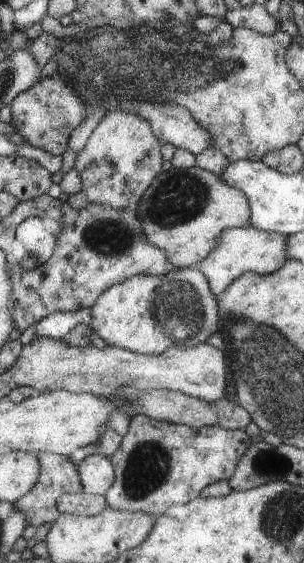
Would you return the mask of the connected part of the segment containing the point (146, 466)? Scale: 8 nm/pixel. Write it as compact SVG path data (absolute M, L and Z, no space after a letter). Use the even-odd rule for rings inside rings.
M133 415L129 432L121 440L121 446L113 456L114 485L107 490L105 502L109 508L145 512L159 518L171 506L187 504L198 498L207 486L234 476L238 463L253 445L246 430L223 429L219 426L191 428L191 426L150 419L145 415Z

